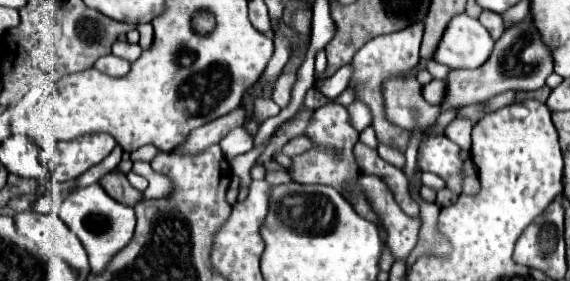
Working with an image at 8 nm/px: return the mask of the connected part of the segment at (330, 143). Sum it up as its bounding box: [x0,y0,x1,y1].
[288,102,360,194]

